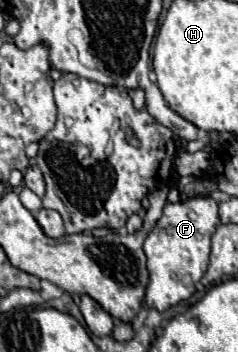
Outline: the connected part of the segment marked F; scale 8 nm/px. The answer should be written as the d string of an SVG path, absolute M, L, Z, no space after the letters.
M190 197L186 201L166 203L162 217L144 241L150 271L150 283L146 289L148 307L166 311L196 291L196 283L208 267L210 237L218 225L218 203L212 197Z

